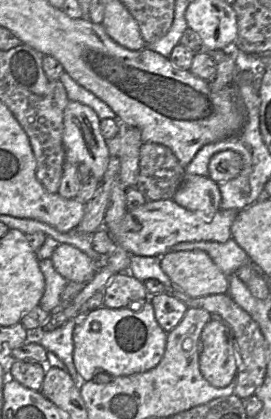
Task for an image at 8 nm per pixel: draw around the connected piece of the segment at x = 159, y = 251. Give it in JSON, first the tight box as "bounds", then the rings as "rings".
{"bounds":[116,199,239,259],"rings":[[[173,199],[149,200],[136,209],[127,210],[125,217],[118,225],[116,242],[131,256],[157,256],[161,259],[162,255],[170,251],[170,249],[178,243],[195,241],[214,241],[224,243],[228,241],[232,237],[231,227],[238,213],[239,211],[235,209],[219,209],[212,216],[204,216],[183,208]]]}

